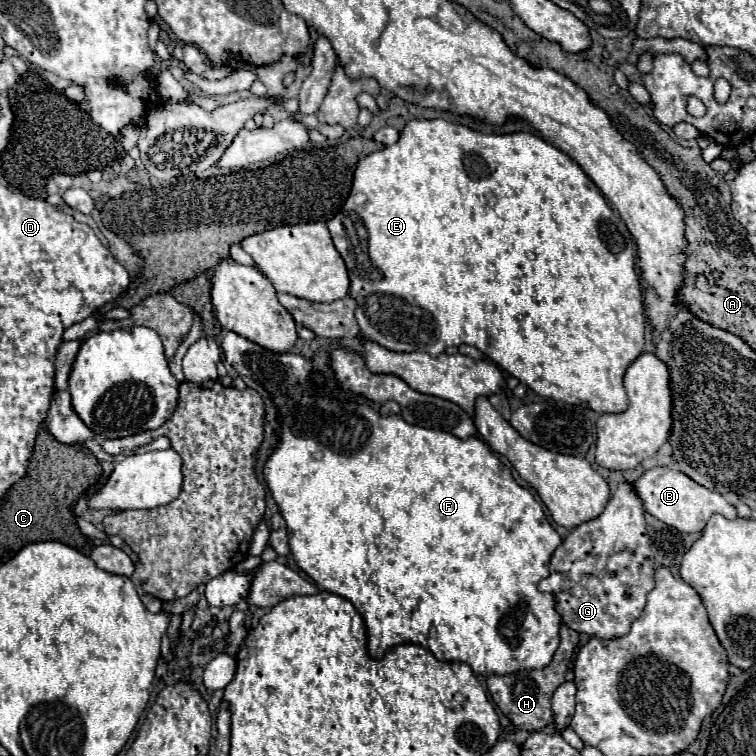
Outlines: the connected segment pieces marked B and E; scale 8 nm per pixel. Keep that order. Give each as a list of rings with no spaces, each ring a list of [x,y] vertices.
[[[652,468],[646,470],[644,476],[640,476],[634,482],[634,488],[638,492],[638,496],[642,498],[646,510],[656,516],[658,520],[662,520],[664,524],[680,530],[680,532],[702,532],[706,522],[710,520],[712,514],[722,514],[730,520],[738,518],[736,508],[718,492],[706,490],[704,486],[696,484],[692,478],[688,478],[684,472],[676,470],[676,468]]]
[[[442,118],[410,120],[394,146],[386,146],[384,150],[378,150],[358,162],[352,192],[344,208],[328,222],[328,230],[336,250],[350,270],[350,296],[358,304],[356,320],[362,338],[394,352],[426,352],[430,356],[442,354],[448,346],[470,344],[542,398],[562,400],[568,404],[586,402],[594,412],[624,412],[628,408],[622,378],[628,366],[644,350],[646,328],[640,282],[634,270],[634,240],[620,216],[612,212],[602,192],[594,182],[590,182],[584,170],[568,154],[546,140],[530,132],[490,136]]]

